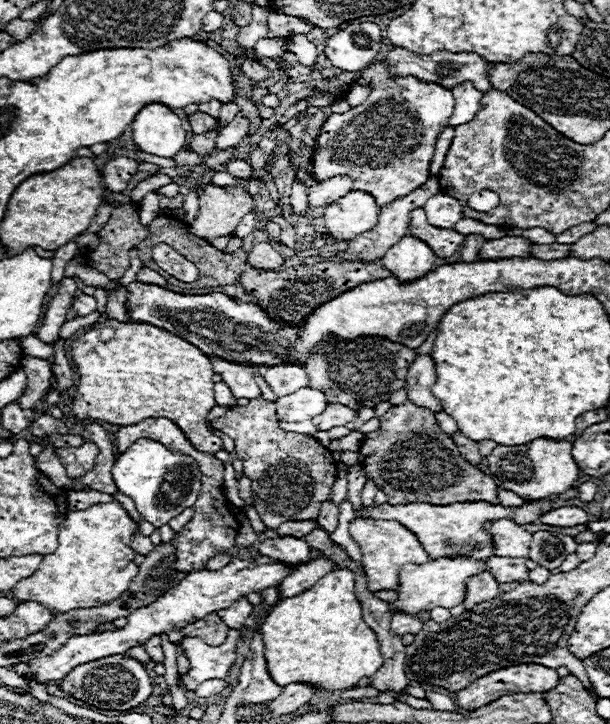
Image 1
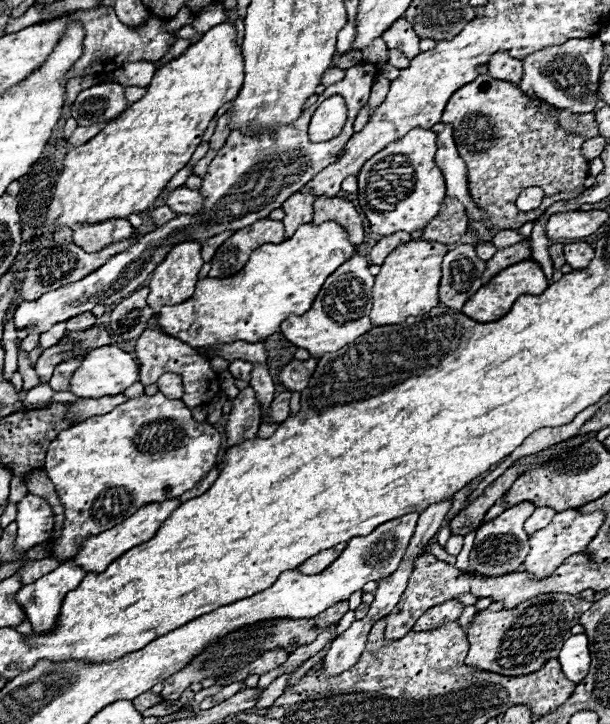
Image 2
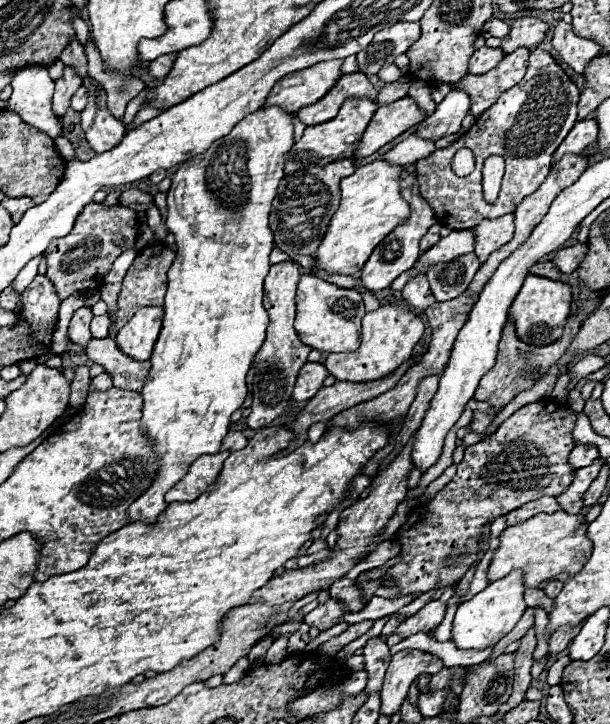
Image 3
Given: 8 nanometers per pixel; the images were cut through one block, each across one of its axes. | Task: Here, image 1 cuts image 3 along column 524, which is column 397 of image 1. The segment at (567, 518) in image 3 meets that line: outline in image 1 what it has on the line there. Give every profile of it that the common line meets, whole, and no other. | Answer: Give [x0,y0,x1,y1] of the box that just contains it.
[350,518,428,592]

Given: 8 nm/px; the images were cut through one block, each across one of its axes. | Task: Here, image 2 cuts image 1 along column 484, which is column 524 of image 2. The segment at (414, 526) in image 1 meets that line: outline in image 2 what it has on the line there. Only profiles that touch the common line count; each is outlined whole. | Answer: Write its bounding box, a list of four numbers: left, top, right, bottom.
[470,502,536,576]

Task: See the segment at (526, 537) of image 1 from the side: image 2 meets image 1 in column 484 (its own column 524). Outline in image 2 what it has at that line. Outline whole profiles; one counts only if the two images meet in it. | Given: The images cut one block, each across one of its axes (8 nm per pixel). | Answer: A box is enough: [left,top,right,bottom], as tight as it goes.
[524,506,556,536]

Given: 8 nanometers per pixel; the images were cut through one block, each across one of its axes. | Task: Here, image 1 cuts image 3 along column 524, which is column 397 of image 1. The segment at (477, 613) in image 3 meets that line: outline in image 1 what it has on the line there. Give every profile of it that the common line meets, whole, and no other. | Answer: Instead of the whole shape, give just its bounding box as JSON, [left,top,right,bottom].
[390,556,488,614]

